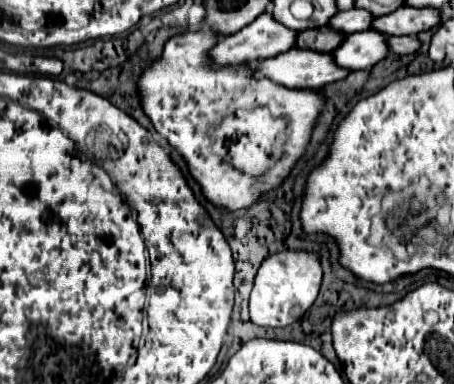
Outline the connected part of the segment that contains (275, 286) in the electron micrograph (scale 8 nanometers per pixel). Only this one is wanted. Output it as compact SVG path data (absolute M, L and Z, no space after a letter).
M285 250L263 260L249 298L251 322L265 328L283 328L297 322L315 302L321 286L321 276L323 272L319 258L311 252Z

